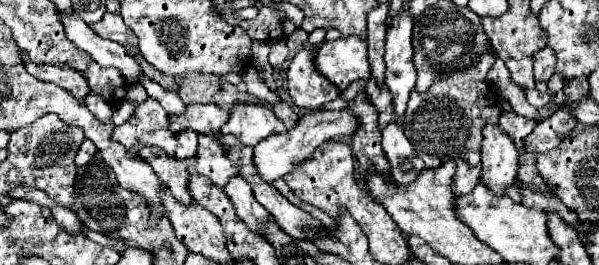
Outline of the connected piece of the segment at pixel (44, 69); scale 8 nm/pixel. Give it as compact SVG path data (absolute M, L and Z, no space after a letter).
M22 54L22 60L24 60L24 64L26 64L28 74L32 74L34 78L38 78L38 80L42 80L42 82L58 84L60 88L68 90L68 92L74 94L76 98L82 98L82 100L84 100L86 94L90 92L90 88L88 88L88 84L86 84L86 78L84 78L78 70L74 70L74 68L70 68L70 66L66 66L66 64L62 64L62 66L36 64L36 62L30 60L28 54Z

